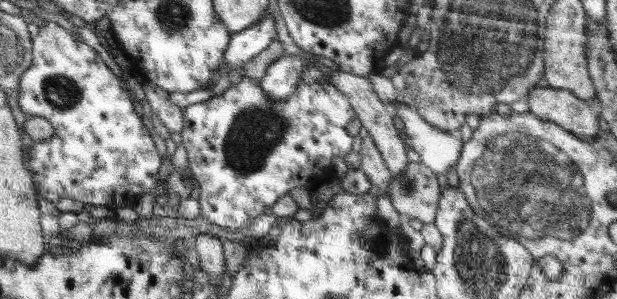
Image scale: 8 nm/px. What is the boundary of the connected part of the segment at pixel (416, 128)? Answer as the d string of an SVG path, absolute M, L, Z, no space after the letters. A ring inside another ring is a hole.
M402 100L392 104L391 111L404 122L403 134L406 135L408 147L420 156L421 162L434 173L444 174L456 167L464 142L453 133L440 130L428 124L416 108L410 108Z

